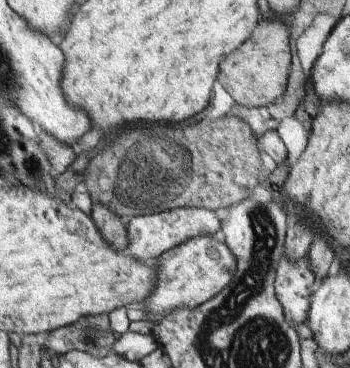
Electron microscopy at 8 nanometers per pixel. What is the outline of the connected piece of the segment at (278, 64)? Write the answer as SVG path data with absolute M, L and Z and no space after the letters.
M281 16L259 18L250 37L220 62L219 82L238 105L264 107L278 101L285 92L292 63L290 28Z

